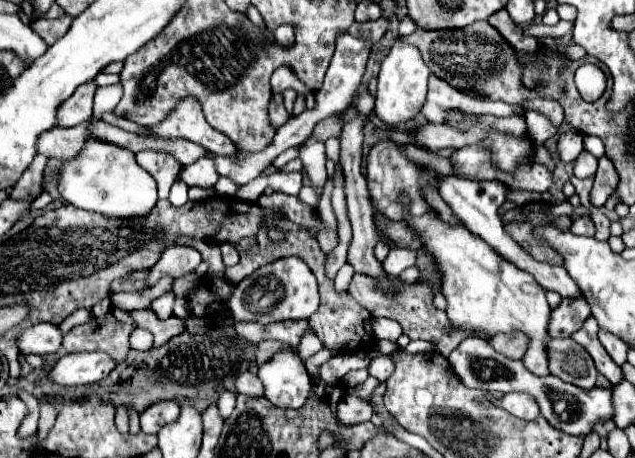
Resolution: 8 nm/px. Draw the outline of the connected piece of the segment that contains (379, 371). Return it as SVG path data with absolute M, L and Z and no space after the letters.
M389 355L373 357L369 363L369 375L377 377L379 381L385 381L393 373L393 359Z

